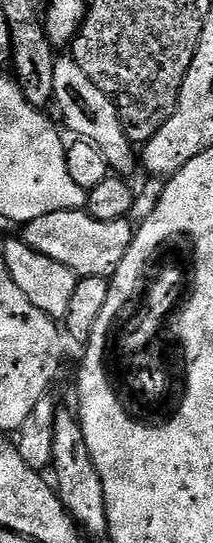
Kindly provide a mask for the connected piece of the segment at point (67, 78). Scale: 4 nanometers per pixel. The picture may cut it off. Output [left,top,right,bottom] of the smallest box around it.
[52,53,139,177]

